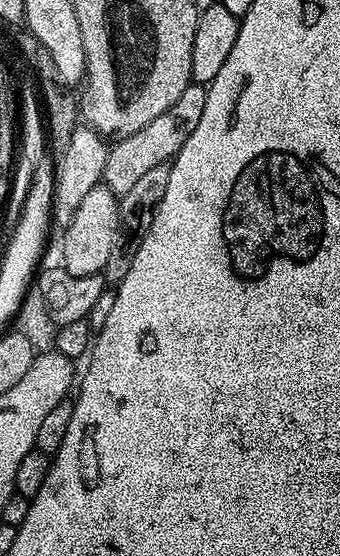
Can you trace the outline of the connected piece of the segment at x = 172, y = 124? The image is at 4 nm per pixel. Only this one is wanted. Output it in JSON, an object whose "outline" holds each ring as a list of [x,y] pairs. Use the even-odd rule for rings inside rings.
{"outline":[[[190,83],[182,95],[174,101],[174,106],[162,110],[158,118],[152,119],[142,130],[134,130],[134,134],[121,136],[108,149],[106,166],[104,167],[103,187],[109,188],[119,198],[126,194],[153,166],[168,164],[186,146],[186,138],[194,134],[202,109],[206,106],[207,87],[203,84]]]}

